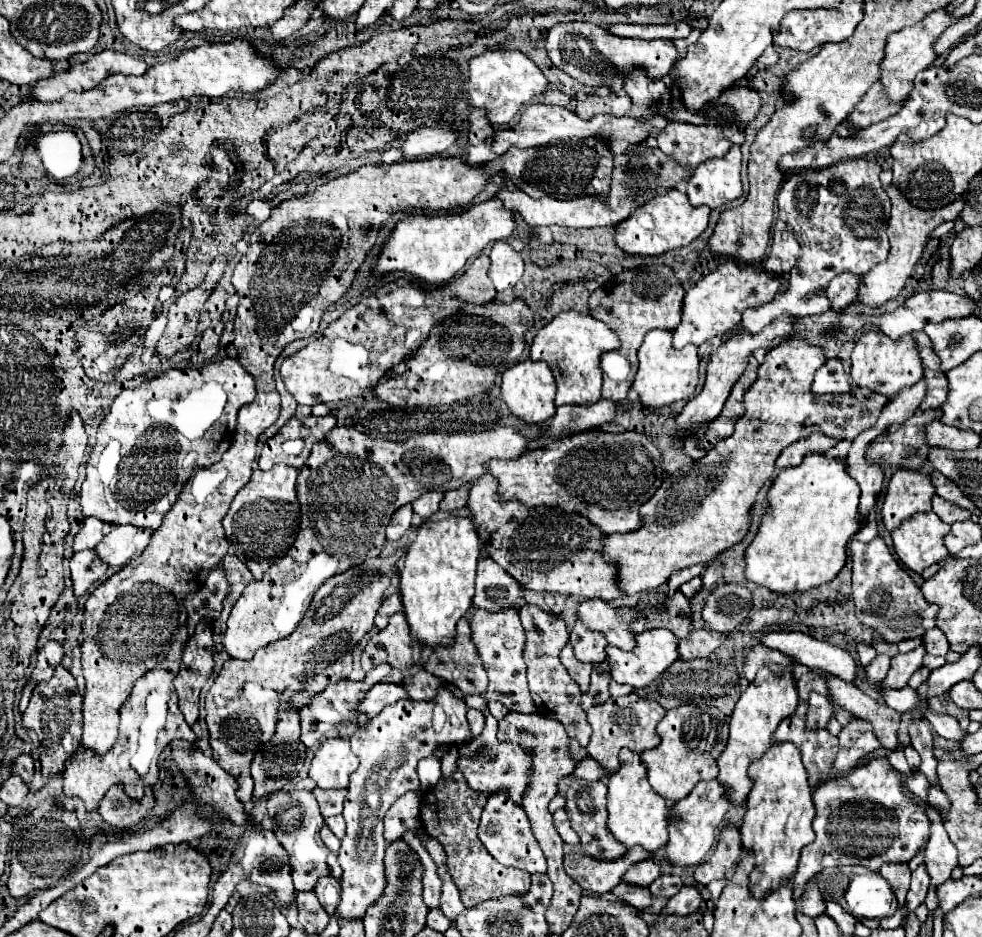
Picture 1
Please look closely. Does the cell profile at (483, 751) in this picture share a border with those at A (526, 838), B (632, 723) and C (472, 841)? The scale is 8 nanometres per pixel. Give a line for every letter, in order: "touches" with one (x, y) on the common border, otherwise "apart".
A: touches (507, 795)
B: apart
C: touches (469, 784)

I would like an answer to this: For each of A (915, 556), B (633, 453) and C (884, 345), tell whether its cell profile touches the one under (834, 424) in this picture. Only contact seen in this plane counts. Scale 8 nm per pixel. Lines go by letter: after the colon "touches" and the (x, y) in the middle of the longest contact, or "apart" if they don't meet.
A: apart
B: touches (638, 512)
C: touches (872, 391)

